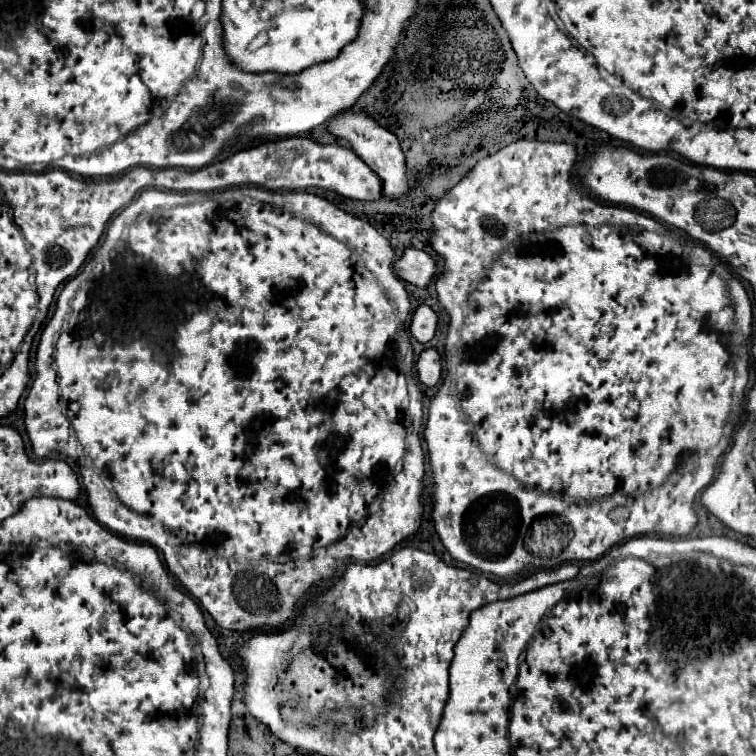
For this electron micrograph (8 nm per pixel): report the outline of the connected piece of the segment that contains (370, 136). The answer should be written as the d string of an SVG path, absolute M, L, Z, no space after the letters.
M342 111L340 115L332 117L330 119L330 131L344 139L352 151L364 159L364 163L382 179L382 189L384 189L384 195L388 199L396 199L396 201L402 201L404 197L408 197L410 193L410 187L408 187L408 175L406 175L406 159L404 159L404 153L400 149L400 143L396 139L394 133L382 129L380 125L376 125L370 117L366 115L360 115L360 113L354 113L354 111Z

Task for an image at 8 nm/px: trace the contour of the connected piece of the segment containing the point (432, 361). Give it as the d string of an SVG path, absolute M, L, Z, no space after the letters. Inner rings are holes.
M426 349L420 359L418 359L418 379L426 385L426 387L434 387L442 381L442 361L440 361L440 353L436 349Z

